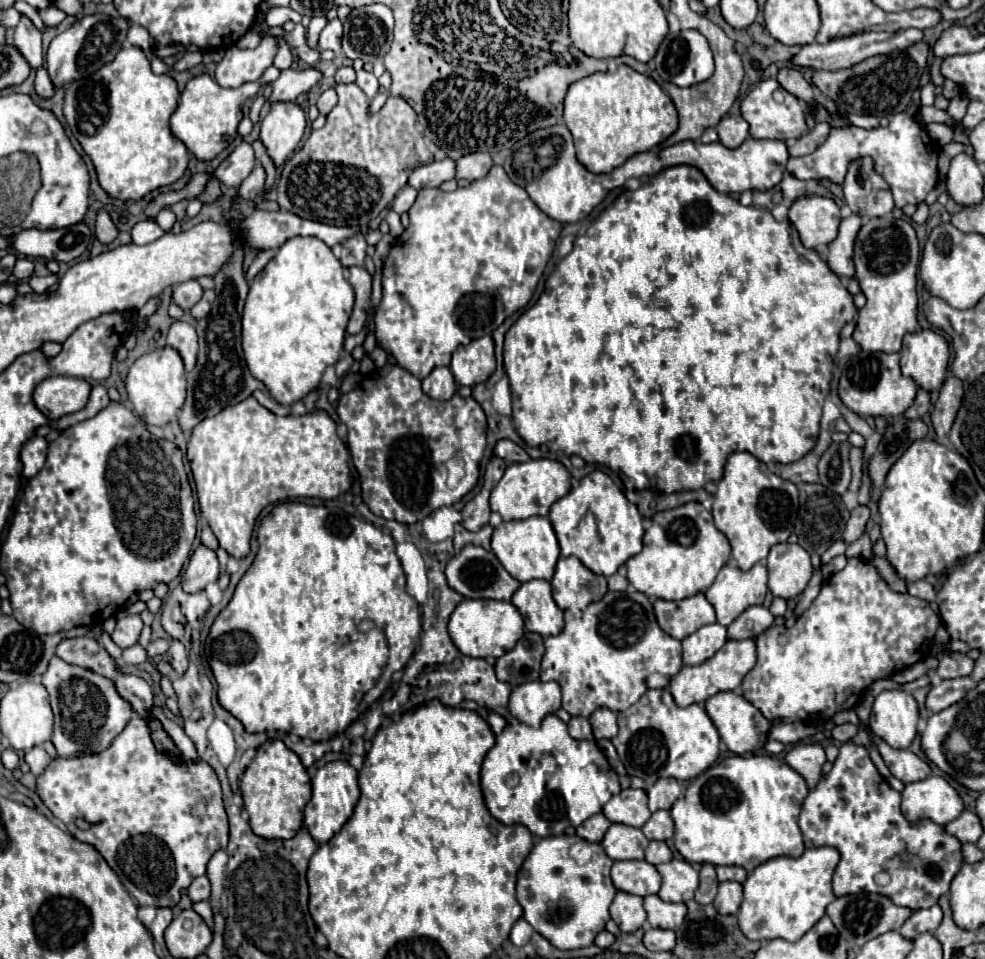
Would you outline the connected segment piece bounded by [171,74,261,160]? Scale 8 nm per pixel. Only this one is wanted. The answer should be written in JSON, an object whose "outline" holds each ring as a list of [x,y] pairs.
{"outline":[[[201,74],[191,78],[181,92],[179,106],[171,116],[173,134],[187,146],[189,152],[199,160],[211,160],[219,152],[223,152],[237,138],[237,124],[243,118],[241,106],[247,98],[253,98],[259,90],[259,82],[243,84],[239,88],[223,88],[209,74]]]}

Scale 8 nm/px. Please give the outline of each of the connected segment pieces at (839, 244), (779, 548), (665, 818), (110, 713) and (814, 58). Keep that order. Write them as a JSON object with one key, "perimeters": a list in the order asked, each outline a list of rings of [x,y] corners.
{"perimeters":[[[[857,214],[841,220],[839,234],[833,240],[833,244],[829,244],[827,264],[837,276],[845,276],[845,278],[853,278],[855,276],[853,244],[855,244],[855,236],[857,236],[857,232],[861,228],[861,222],[863,222],[863,218],[857,216]]],[[[775,544],[767,556],[769,590],[775,598],[795,598],[803,594],[811,580],[813,564],[799,544]]],[[[657,810],[651,814],[651,818],[645,822],[641,830],[649,840],[669,840],[673,838],[673,832],[675,832],[673,818],[667,810]]],[[[57,656],[49,662],[47,672],[43,674],[43,686],[51,696],[51,708],[55,714],[51,742],[61,758],[101,754],[125,730],[133,716],[131,704],[117,692],[113,680],[87,668],[67,664]]],[[[907,28],[901,32],[893,32],[893,34],[889,34],[889,32],[861,32],[861,34],[847,36],[847,38],[831,40],[827,44],[819,44],[819,42],[807,44],[791,58],[791,64],[797,68],[813,68],[813,70],[841,70],[841,68],[851,68],[851,66],[859,64],[861,60],[867,60],[869,56],[889,54],[893,50],[909,48],[921,40],[923,40],[923,32],[917,28]]]]}

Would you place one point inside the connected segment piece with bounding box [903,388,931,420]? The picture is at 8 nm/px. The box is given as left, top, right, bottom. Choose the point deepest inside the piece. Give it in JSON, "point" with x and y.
{"point":[921,406]}

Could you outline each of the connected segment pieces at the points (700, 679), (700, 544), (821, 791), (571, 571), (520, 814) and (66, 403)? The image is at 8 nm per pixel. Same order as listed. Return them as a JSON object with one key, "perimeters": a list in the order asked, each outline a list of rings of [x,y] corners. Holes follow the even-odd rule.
{"perimeters":[[[[727,640],[727,644],[709,660],[705,660],[699,666],[683,666],[677,676],[669,682],[669,692],[677,706],[689,706],[689,704],[703,704],[707,698],[725,692],[735,690],[741,686],[745,674],[755,666],[755,640]]],[[[689,502],[681,508],[653,516],[653,524],[643,538],[643,550],[627,562],[627,580],[647,596],[683,600],[705,592],[729,558],[729,540],[713,526],[711,512],[707,512],[699,502]]],[[[853,742],[841,744],[831,772],[807,794],[799,816],[803,836],[815,846],[831,846],[841,854],[841,862],[833,874],[835,896],[879,892],[889,896],[897,906],[919,910],[937,904],[939,896],[949,892],[949,884],[963,864],[961,842],[953,840],[943,826],[931,820],[909,824],[899,810],[899,802],[901,794],[877,772],[869,752]],[[903,850],[909,860],[905,864],[901,860],[895,870],[893,860]],[[886,872],[889,879],[884,879]]],[[[575,556],[559,558],[551,586],[553,600],[561,610],[585,610],[591,602],[599,602],[607,592],[605,576],[589,572],[589,568],[585,568]]],[[[555,714],[543,718],[539,728],[531,728],[527,724],[509,724],[499,736],[495,746],[487,752],[481,768],[481,790],[485,804],[493,818],[499,822],[513,826],[523,824],[535,838],[559,836],[569,826],[579,826],[589,816],[595,816],[603,810],[605,802],[619,794],[619,776],[607,762],[607,756],[599,748],[597,740],[575,740],[567,734],[565,722],[561,722]]],[[[49,376],[37,384],[33,402],[47,418],[55,420],[63,414],[83,410],[89,398],[89,390],[91,384],[87,380],[73,376]]]]}

